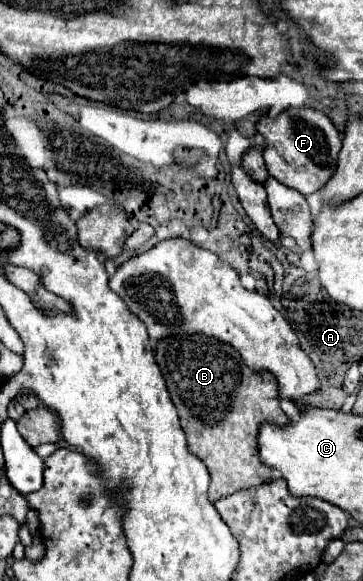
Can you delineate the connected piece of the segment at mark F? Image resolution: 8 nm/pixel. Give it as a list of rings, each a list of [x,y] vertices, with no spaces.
[[[303,106],[303,108],[287,108],[275,118],[271,118],[269,114],[263,114],[257,122],[257,132],[267,142],[267,146],[263,148],[263,158],[265,158],[267,172],[273,178],[277,178],[281,184],[299,190],[303,196],[313,194],[315,190],[319,190],[331,178],[333,170],[337,168],[337,152],[341,148],[341,138],[339,138],[339,132],[335,130],[333,122],[319,110]]]

